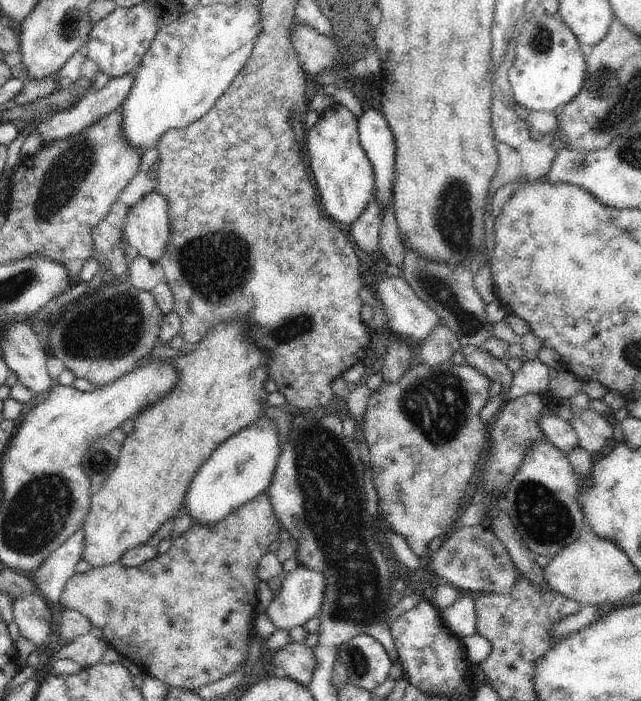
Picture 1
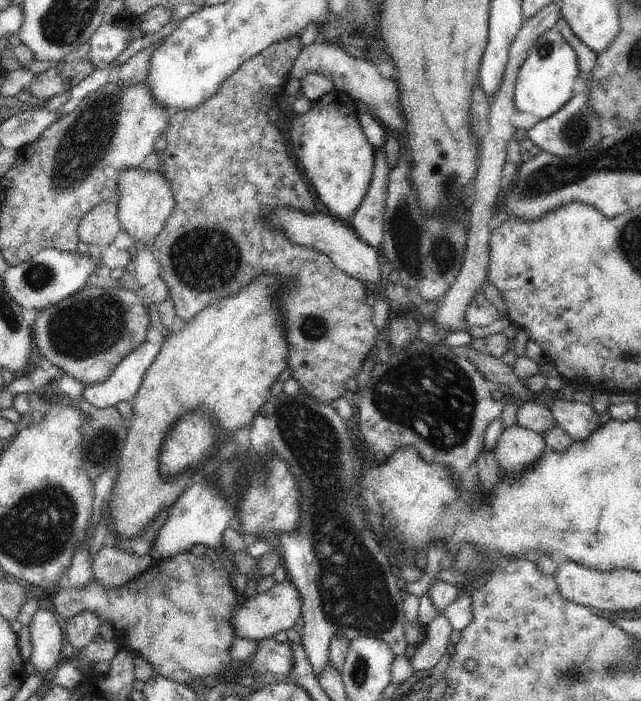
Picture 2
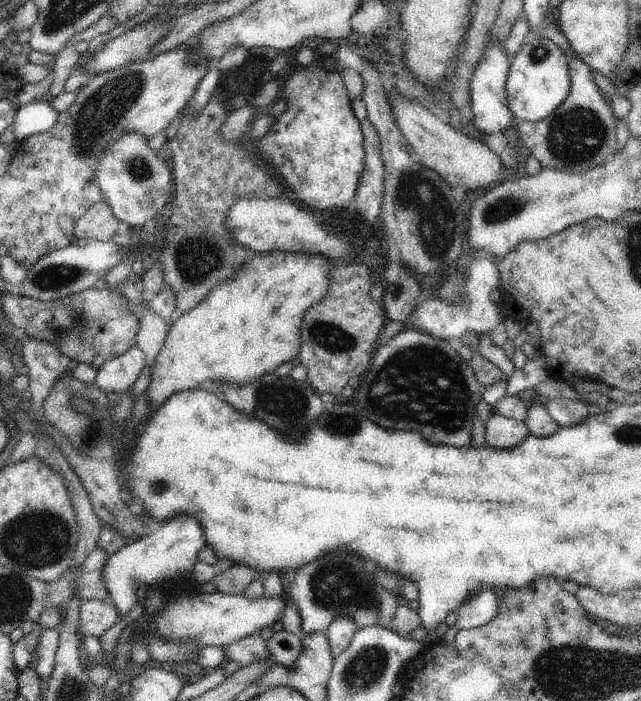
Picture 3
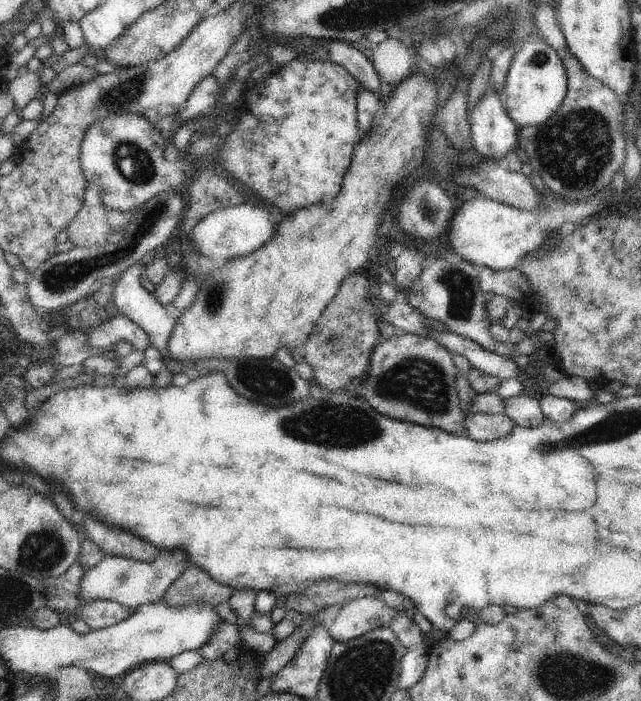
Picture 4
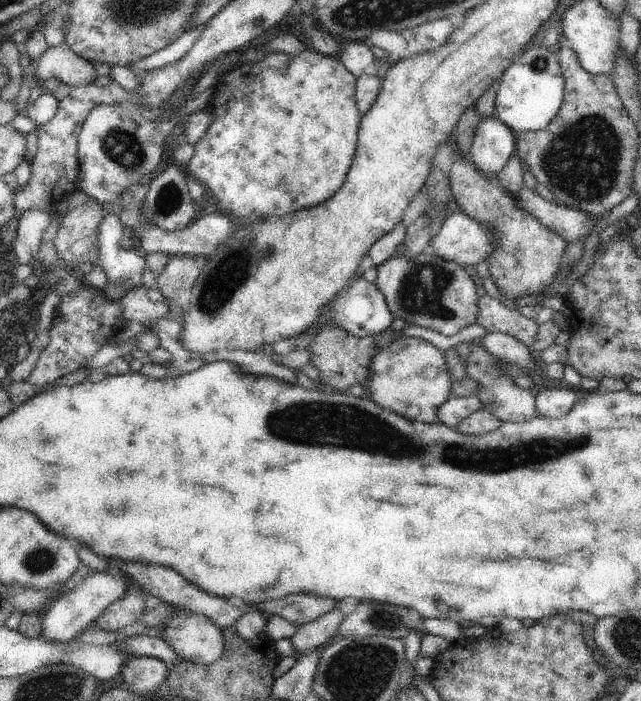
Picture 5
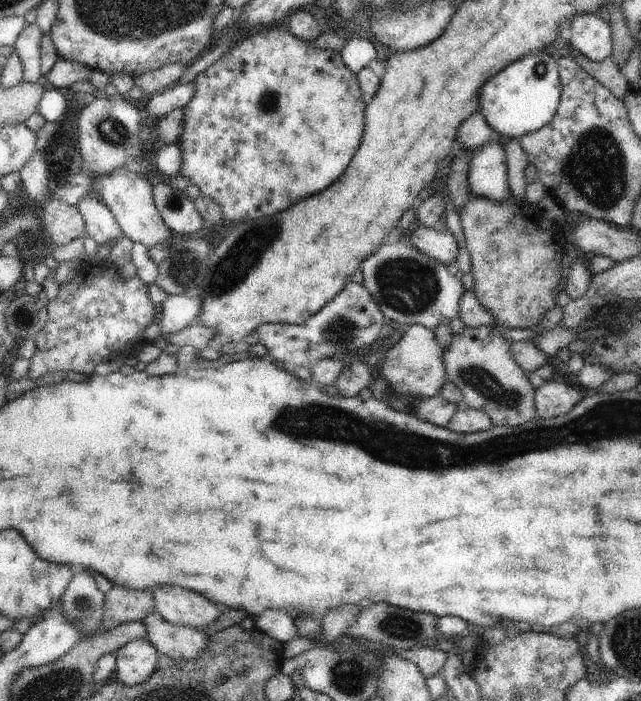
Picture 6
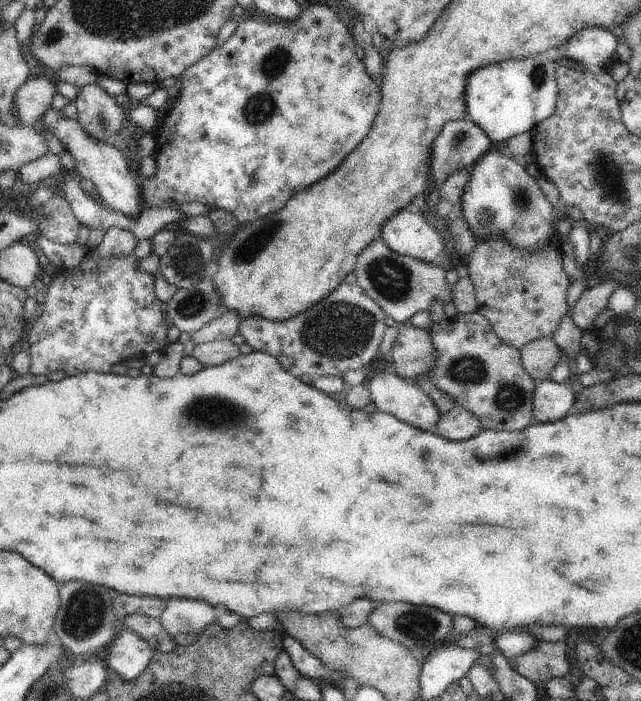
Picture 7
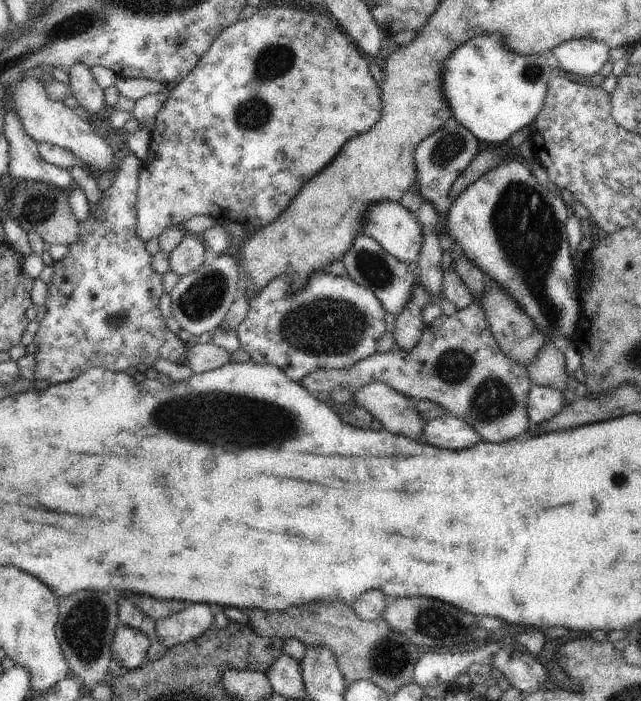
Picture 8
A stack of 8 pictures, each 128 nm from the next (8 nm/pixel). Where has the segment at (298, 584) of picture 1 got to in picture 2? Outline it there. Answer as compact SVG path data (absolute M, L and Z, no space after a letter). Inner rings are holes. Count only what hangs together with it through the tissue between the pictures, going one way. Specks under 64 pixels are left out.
M285 579L281 583L276 583L270 590L257 593L251 598L244 597L244 602L237 604L232 616L232 628L237 639L253 640L254 642L272 639L278 632L288 630L294 626L294 622L299 619L302 612L302 600L300 592L290 584L290 580Z

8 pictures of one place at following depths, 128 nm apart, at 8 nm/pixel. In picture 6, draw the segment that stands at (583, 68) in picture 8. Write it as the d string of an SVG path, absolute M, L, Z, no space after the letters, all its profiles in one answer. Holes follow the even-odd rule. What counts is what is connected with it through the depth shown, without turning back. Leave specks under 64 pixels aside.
M580 14L576 16L571 24L571 32L573 35L568 44L576 50L575 52L586 56L592 62L602 62L613 53L612 30L604 15Z

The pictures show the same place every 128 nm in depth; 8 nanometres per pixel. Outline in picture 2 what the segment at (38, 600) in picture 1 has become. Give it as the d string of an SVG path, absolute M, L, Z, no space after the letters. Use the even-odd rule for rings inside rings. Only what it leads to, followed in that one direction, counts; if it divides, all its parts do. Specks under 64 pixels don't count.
M39 608L29 624L32 652L30 664L37 670L52 673L61 663L64 623L55 612Z

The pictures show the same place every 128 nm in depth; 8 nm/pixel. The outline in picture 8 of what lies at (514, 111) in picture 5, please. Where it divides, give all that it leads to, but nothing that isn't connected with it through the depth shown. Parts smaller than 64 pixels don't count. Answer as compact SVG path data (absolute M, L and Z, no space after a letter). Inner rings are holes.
M480 34L444 60L440 92L450 116L483 144L502 144L524 126L532 125L544 108L548 82L555 71L542 54L528 56L510 50L500 34Z

